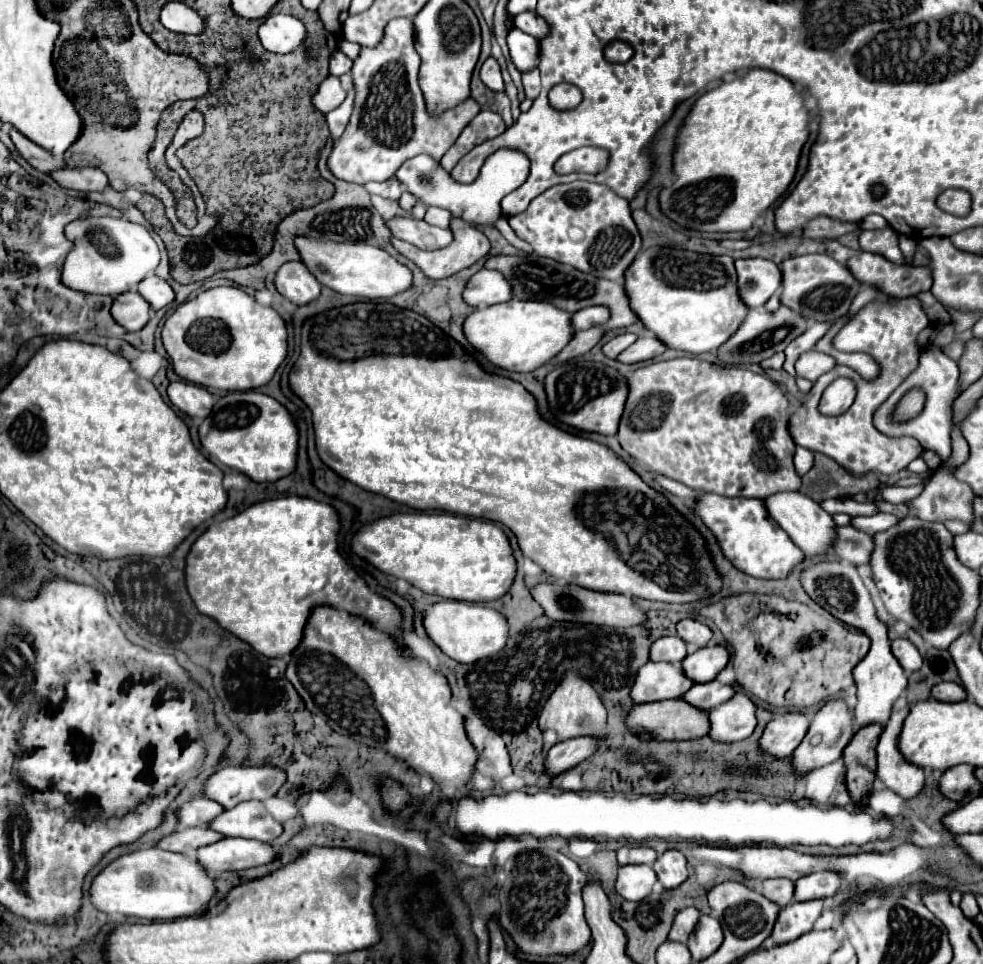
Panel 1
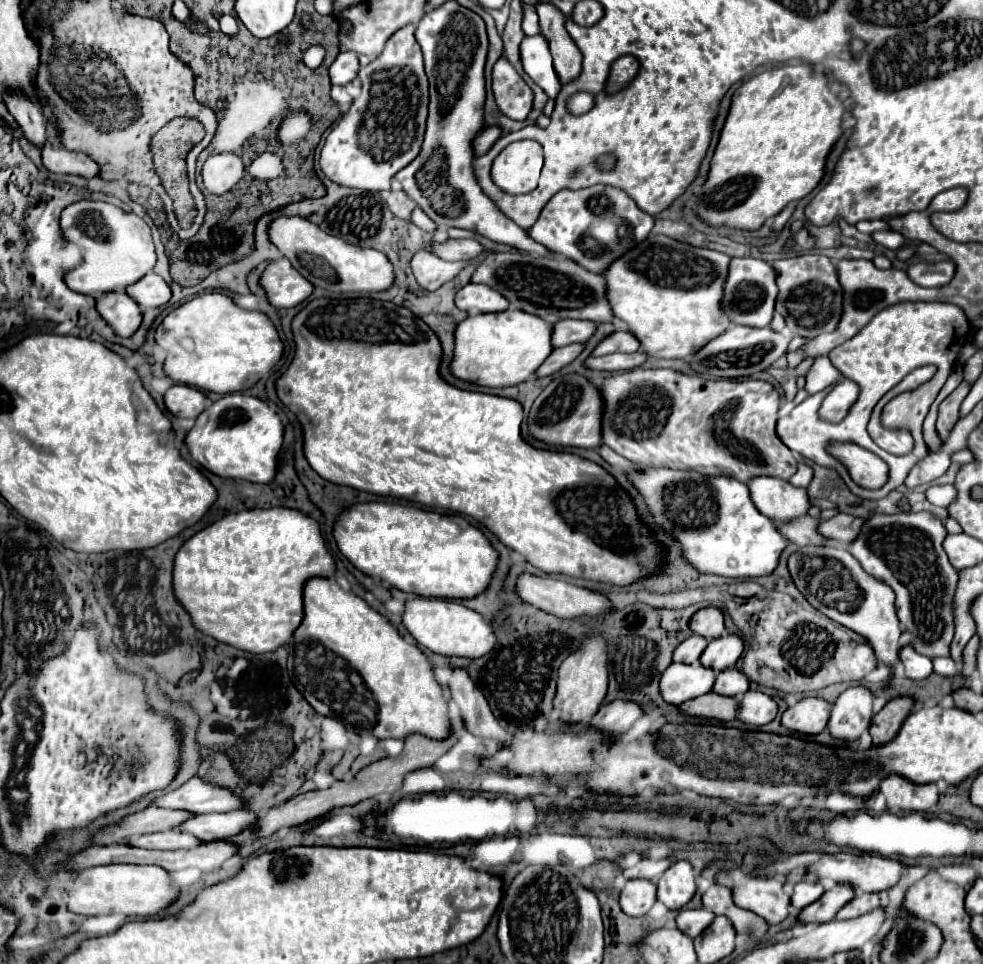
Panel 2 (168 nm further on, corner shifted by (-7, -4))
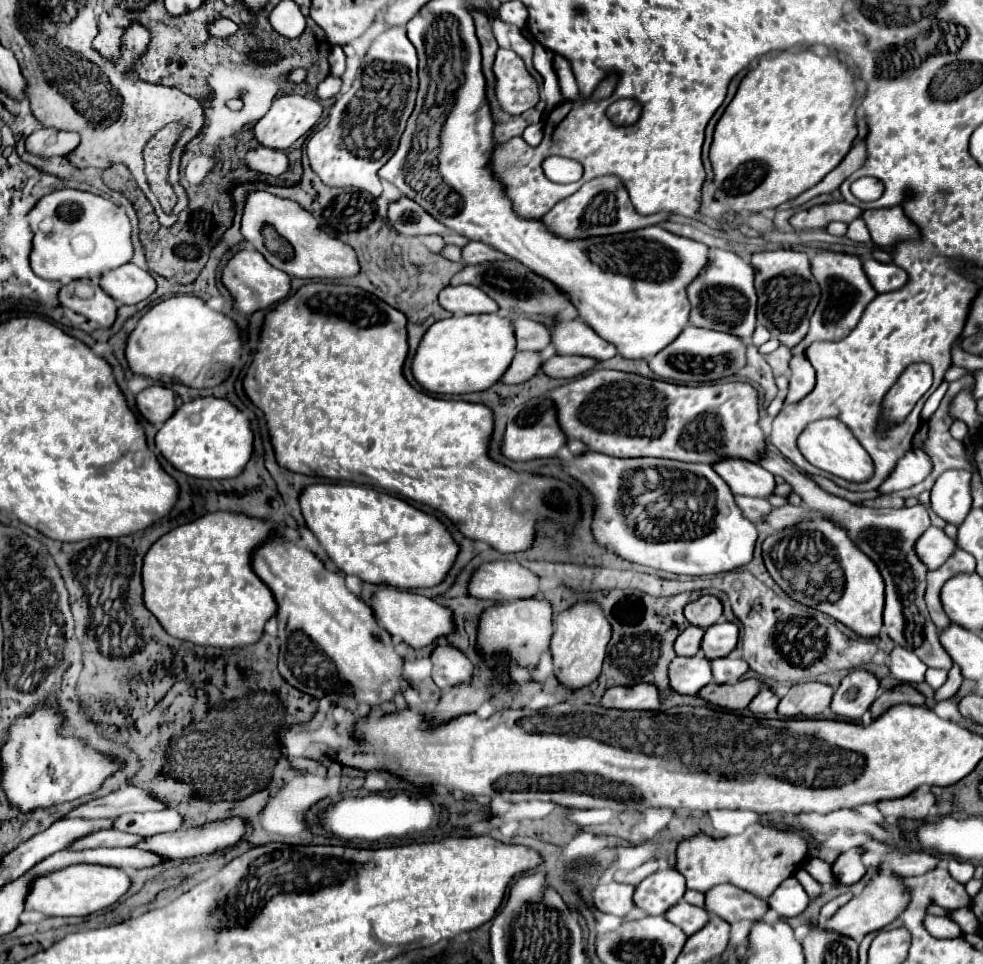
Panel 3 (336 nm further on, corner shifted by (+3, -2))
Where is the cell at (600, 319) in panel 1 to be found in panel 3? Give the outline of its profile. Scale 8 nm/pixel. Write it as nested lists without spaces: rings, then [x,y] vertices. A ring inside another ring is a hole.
[[[519,318],[519,320],[513,320],[513,330],[517,336],[517,350],[541,352],[543,348],[549,346],[551,334],[541,322]]]

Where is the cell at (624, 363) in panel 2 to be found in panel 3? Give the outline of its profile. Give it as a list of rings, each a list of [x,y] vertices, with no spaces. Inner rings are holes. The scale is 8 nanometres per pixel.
[[[551,356],[545,360],[545,364],[541,364],[539,372],[549,378],[575,378],[591,370],[595,364],[595,360],[583,356]]]

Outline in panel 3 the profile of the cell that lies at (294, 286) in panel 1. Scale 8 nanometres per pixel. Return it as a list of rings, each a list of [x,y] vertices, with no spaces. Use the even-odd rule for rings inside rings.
[[[243,248],[239,250],[223,268],[223,274],[221,274],[221,282],[223,286],[229,290],[229,294],[233,296],[233,308],[241,314],[251,314],[255,310],[265,310],[269,308],[271,304],[277,304],[281,300],[287,298],[289,294],[289,288],[291,288],[291,278],[273,268],[257,250],[249,250],[249,248]]]

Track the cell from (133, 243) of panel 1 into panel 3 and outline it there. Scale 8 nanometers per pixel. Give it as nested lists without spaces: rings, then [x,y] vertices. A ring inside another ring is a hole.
[[[63,188],[45,194],[27,214],[27,222],[33,232],[29,264],[45,280],[57,280],[61,284],[79,278],[97,280],[101,274],[127,264],[133,256],[131,222],[125,210],[91,192]]]

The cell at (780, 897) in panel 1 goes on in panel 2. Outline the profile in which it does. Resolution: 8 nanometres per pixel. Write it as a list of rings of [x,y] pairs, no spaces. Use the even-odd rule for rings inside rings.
[[[751,878],[745,886],[733,890],[733,900],[737,906],[753,910],[757,916],[771,924],[779,924],[789,916],[791,898],[785,892],[783,882],[773,878]]]

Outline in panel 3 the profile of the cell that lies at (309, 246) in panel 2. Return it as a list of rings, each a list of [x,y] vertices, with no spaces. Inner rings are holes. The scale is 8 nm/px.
[[[255,190],[255,192],[247,194],[245,208],[243,208],[243,220],[241,220],[241,234],[245,240],[249,240],[255,246],[255,250],[259,250],[265,256],[265,260],[271,266],[287,272],[289,276],[309,278],[309,280],[313,280],[313,278],[335,280],[335,278],[355,276],[359,272],[359,262],[355,258],[355,250],[349,244],[319,230],[319,224],[313,218],[313,214],[305,212],[305,208],[301,208],[297,202],[273,196],[263,190]],[[267,224],[273,226],[275,232],[289,242],[291,254],[273,254],[265,248],[265,240],[263,240],[261,230]]]

